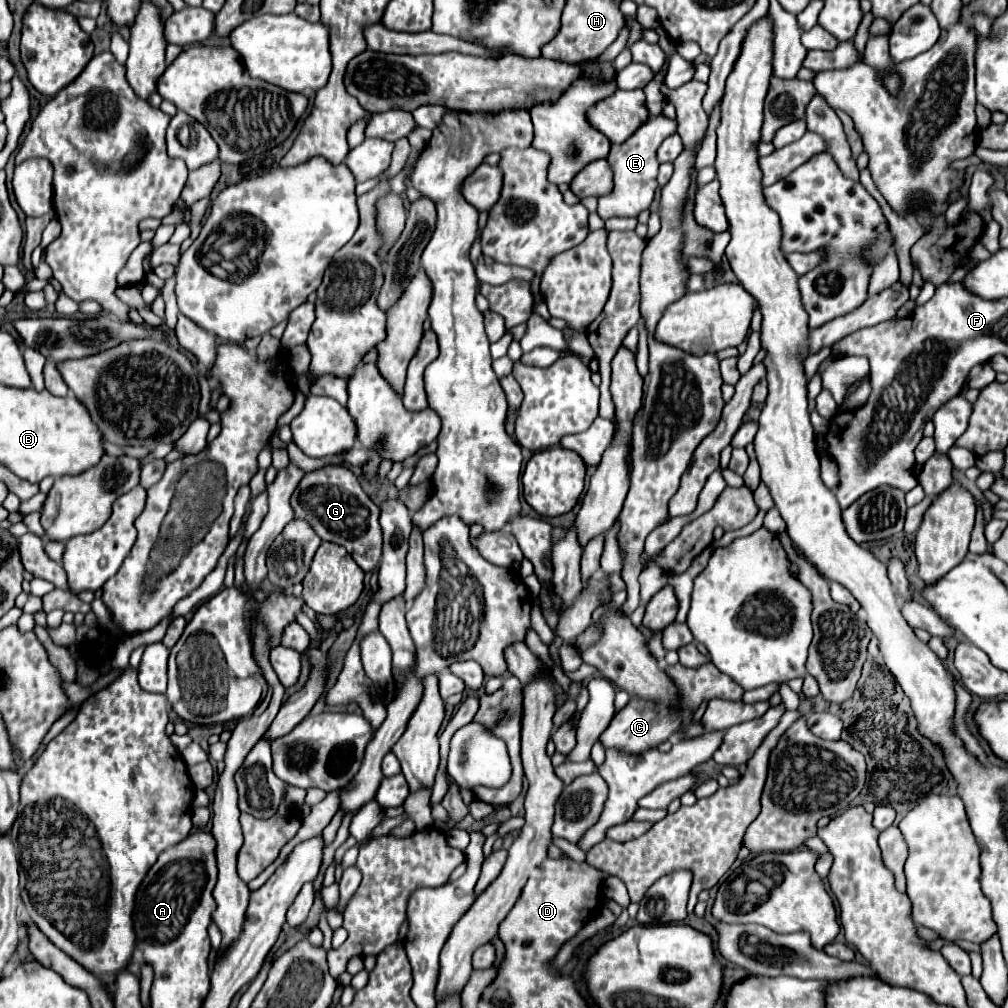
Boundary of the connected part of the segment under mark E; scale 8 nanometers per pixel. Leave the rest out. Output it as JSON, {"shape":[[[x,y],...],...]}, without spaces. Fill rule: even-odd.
{"shape":[[[657,115],[651,117],[647,123],[643,123],[625,143],[611,145],[611,153],[607,159],[615,173],[615,189],[609,195],[599,197],[597,213],[601,219],[637,217],[641,211],[649,209],[657,189],[657,169],[659,169],[657,149],[665,137],[675,133],[675,129],[677,129],[675,121],[667,121],[663,115]]]}

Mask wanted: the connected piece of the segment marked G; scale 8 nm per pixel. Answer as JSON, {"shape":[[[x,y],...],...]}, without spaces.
{"shape":[[[329,465],[319,471],[307,473],[299,481],[291,497],[291,507],[295,511],[295,517],[309,521],[323,541],[343,545],[365,573],[375,571],[381,559],[379,507],[369,499],[369,495],[361,489],[357,477],[347,467]]]}

